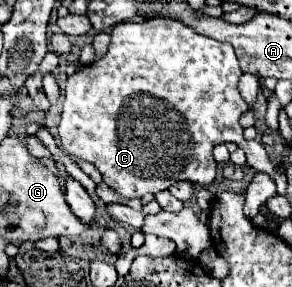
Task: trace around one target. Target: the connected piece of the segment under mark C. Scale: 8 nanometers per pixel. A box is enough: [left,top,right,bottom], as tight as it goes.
[59,18,275,200]

